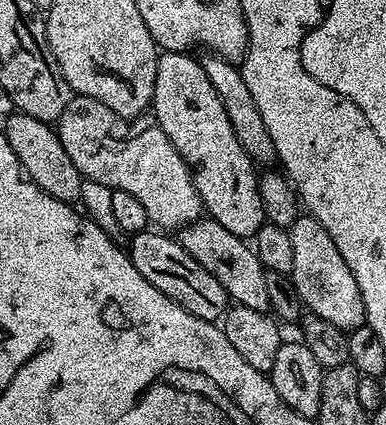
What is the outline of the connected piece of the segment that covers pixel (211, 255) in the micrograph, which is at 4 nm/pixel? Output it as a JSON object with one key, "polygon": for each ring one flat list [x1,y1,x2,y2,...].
{"polygon":[[201,219,190,226,184,226,178,232,177,240,209,275,213,275,225,287,228,296,234,304,253,307,253,311,262,313,270,310,268,288,265,283,267,270,259,262,254,248,244,238,233,235,233,231,225,231,221,223,210,219]]}

